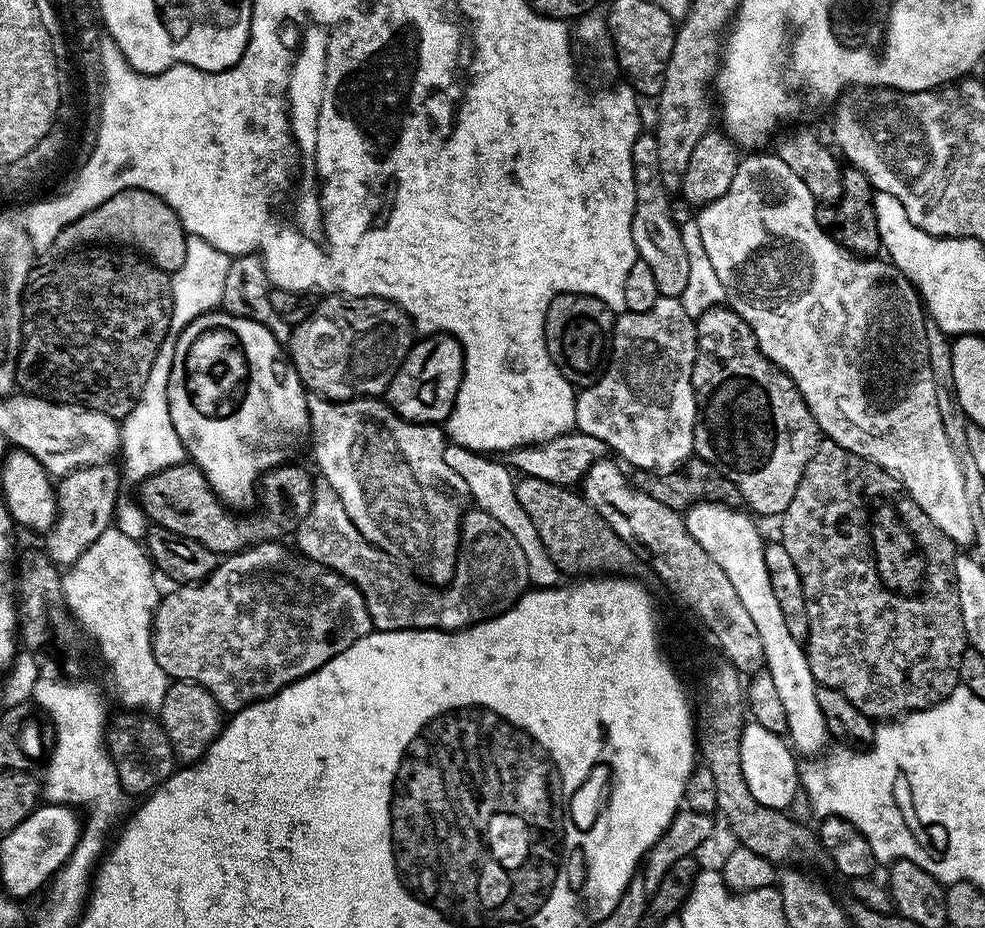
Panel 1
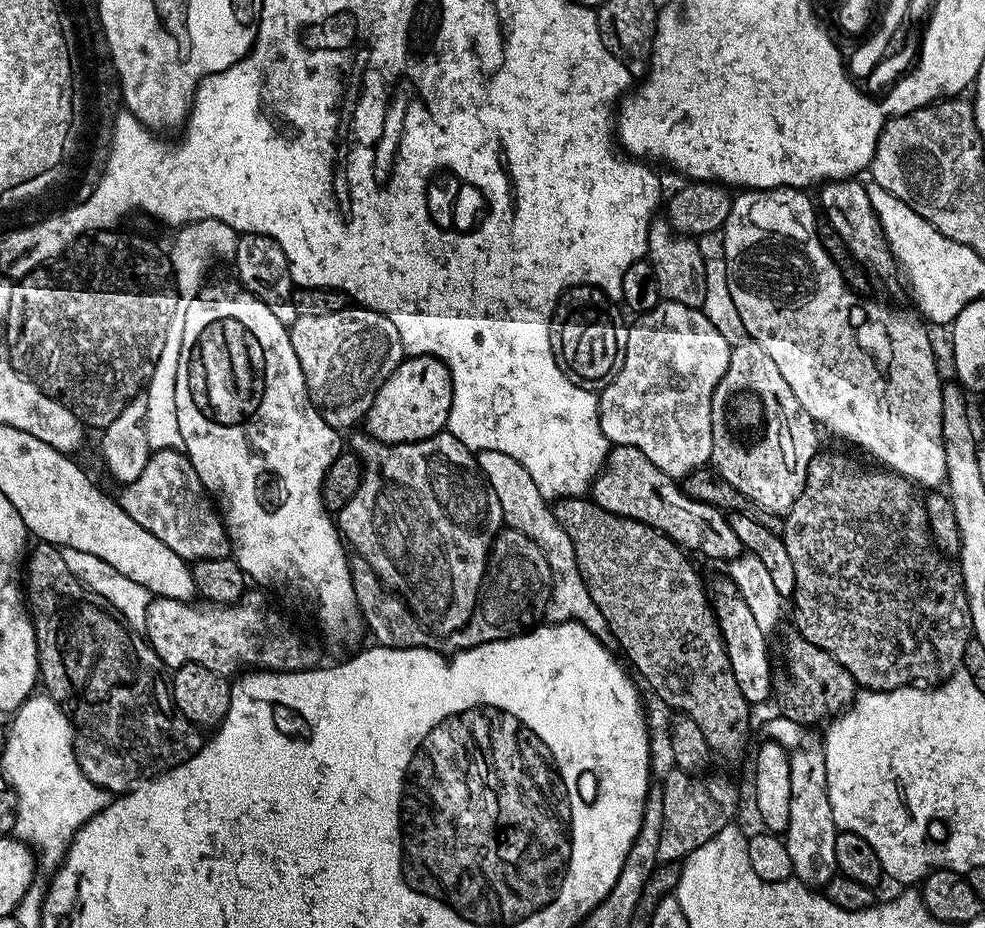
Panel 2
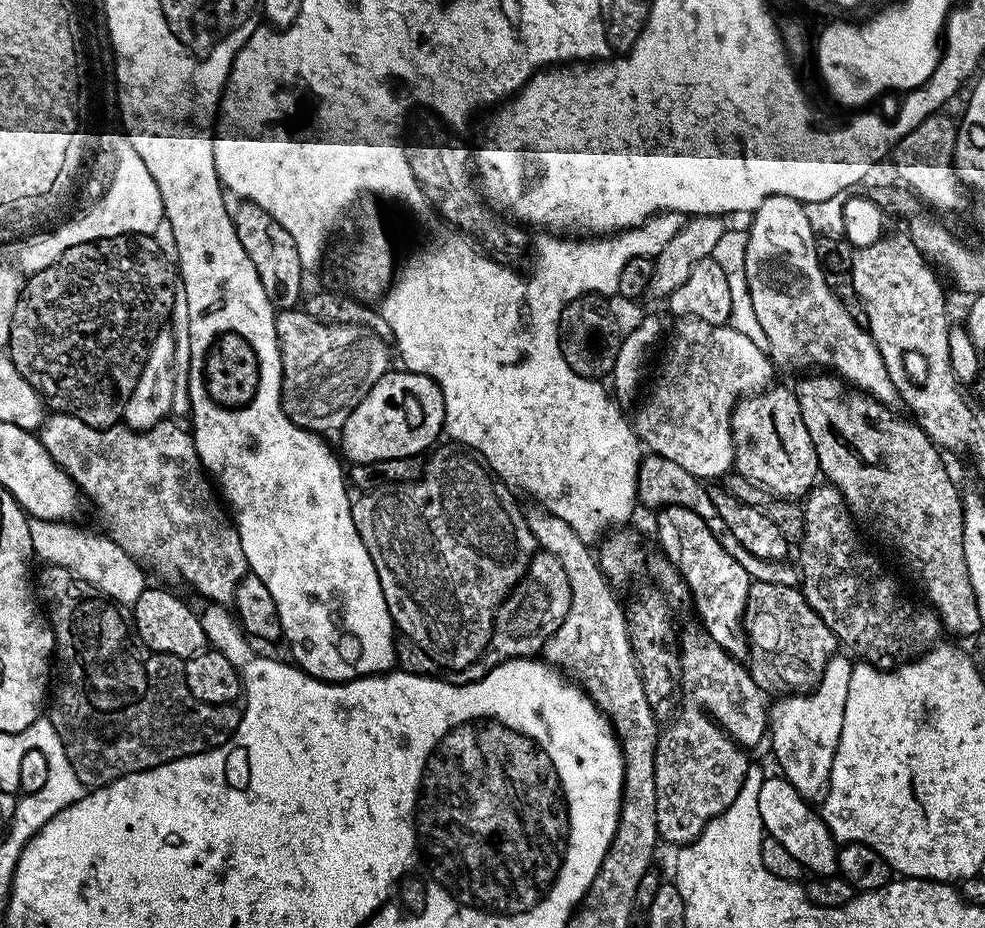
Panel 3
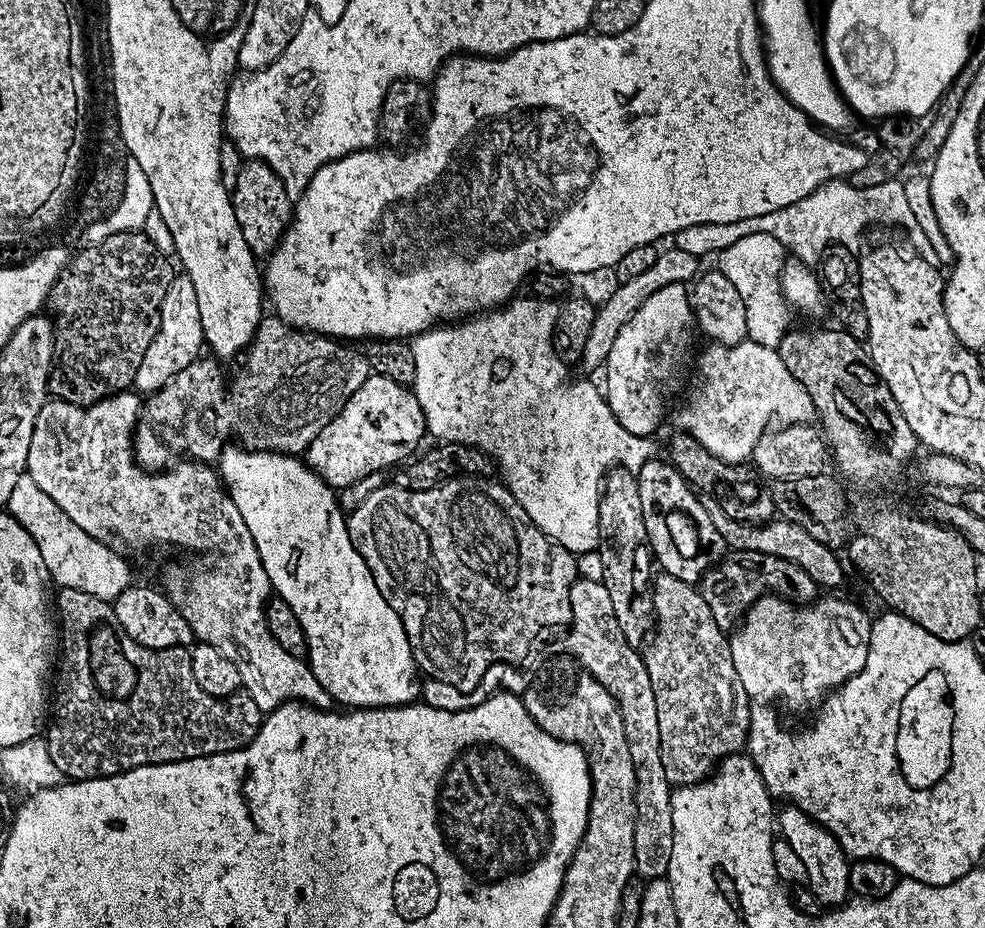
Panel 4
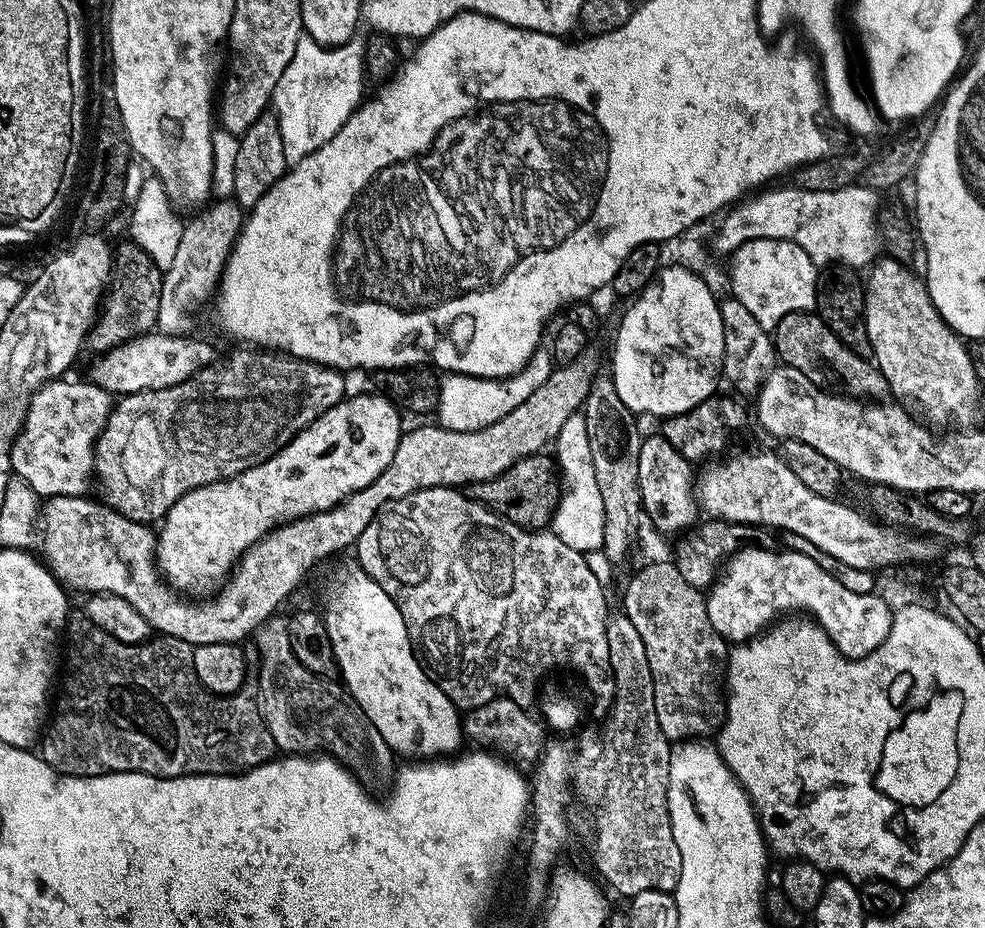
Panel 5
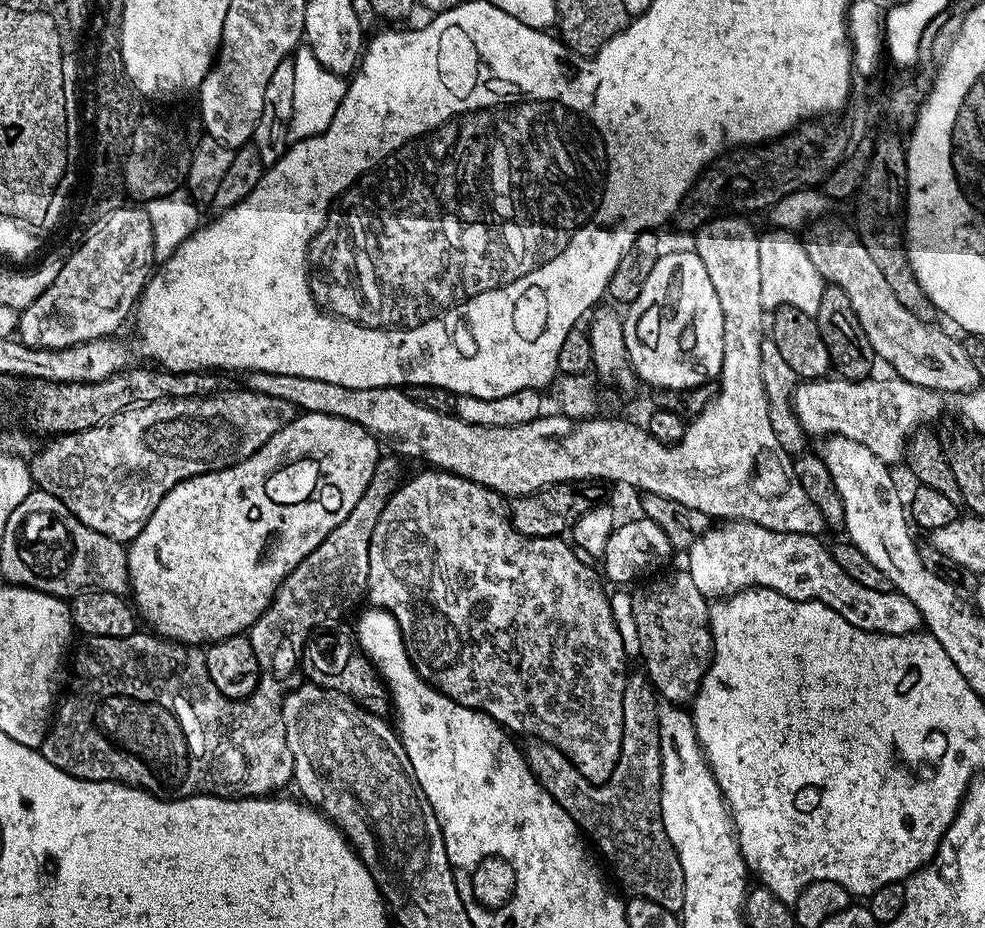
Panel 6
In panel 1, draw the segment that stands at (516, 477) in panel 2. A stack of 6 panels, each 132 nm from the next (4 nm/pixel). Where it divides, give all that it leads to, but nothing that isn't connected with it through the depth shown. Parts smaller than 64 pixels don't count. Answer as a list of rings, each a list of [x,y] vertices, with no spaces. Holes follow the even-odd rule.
[[[449,443],[444,449],[444,461],[458,478],[462,478],[466,492],[472,495],[472,500],[477,509],[490,518],[498,518],[510,534],[514,534],[514,542],[522,546],[522,554],[526,554],[526,570],[528,571],[529,585],[538,588],[557,587],[558,569],[556,563],[550,558],[542,538],[538,538],[538,530],[534,530],[534,522],[530,522],[530,514],[522,510],[522,502],[518,502],[516,493],[516,480],[507,464],[496,458],[489,458],[487,455],[471,452],[460,444]],[[497,460],[497,461],[496,461]]]

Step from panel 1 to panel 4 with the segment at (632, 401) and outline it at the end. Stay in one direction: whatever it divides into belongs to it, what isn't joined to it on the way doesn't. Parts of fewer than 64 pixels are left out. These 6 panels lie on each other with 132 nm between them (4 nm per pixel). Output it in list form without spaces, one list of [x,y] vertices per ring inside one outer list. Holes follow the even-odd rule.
[[[750,339],[740,344],[712,342],[707,346],[700,361],[699,356],[695,361],[696,377],[692,385],[691,380],[687,385],[688,397],[676,412],[676,428],[696,438],[710,455],[726,464],[751,461],[758,438],[769,431],[773,422],[783,426],[812,424],[817,419],[810,394],[786,370],[786,362],[782,362],[777,349],[758,346],[758,342]]]

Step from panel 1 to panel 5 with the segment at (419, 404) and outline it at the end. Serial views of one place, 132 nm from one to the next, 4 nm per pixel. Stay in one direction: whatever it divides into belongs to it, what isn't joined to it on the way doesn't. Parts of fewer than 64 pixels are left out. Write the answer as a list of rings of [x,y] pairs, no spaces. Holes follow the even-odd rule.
[[[387,395],[380,396],[352,396],[340,400],[331,408],[326,410],[326,414],[322,414],[310,426],[302,429],[298,435],[294,437],[288,444],[277,448],[272,455],[255,464],[253,468],[248,468],[244,472],[240,472],[236,476],[228,476],[225,480],[219,480],[213,484],[203,484],[200,488],[189,488],[181,491],[181,496],[173,502],[168,508],[168,513],[164,516],[164,525],[158,528],[156,537],[156,566],[165,581],[177,593],[192,594],[195,588],[208,588],[211,584],[219,585],[237,567],[237,563],[241,556],[248,548],[254,547],[265,535],[271,532],[272,529],[279,528],[281,524],[287,524],[293,520],[299,520],[301,516],[312,516],[315,512],[325,512],[334,507],[335,504],[342,503],[348,496],[356,491],[362,490],[363,487],[370,486],[372,482],[388,466],[391,458],[394,457],[394,452],[398,449],[400,437],[402,435],[402,427],[400,428],[401,409]]]

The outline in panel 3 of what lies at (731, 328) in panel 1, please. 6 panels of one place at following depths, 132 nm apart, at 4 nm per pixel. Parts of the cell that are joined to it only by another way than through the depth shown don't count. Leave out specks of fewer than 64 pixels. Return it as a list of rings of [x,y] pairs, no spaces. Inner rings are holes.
[[[769,386],[763,392],[737,402],[732,412],[732,445],[736,451],[734,468],[739,475],[769,492],[775,492],[777,496],[800,498],[811,492],[817,483],[820,463],[814,454],[814,442],[810,442],[810,433],[806,431],[806,422],[802,422],[802,410],[795,391],[791,387],[776,387]]]

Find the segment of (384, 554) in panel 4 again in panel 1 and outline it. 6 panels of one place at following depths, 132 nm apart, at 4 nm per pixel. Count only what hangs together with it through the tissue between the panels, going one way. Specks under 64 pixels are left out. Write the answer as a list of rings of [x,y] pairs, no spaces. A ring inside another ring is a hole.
[[[315,394],[308,398],[308,427],[310,429],[310,445],[312,444],[312,456],[316,459],[316,464],[320,467],[323,479],[338,494],[350,522],[362,534],[362,538],[369,540],[378,550],[382,550],[399,567],[407,570],[411,575],[433,585],[444,586],[452,578],[454,571],[454,561],[460,543],[460,522],[462,519],[462,507],[460,508],[460,496],[452,488],[458,490],[464,488],[462,478],[450,470],[444,461],[444,449],[446,447],[446,432],[443,427],[435,424],[416,424],[412,420],[403,420],[391,406],[383,399],[370,396],[361,396],[350,400],[327,400],[324,396]]]

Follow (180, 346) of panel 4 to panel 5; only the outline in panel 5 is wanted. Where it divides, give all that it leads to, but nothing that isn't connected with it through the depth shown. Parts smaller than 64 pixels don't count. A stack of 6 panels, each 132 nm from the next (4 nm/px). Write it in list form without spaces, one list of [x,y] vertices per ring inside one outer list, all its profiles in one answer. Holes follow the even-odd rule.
[[[216,198],[193,216],[196,217],[184,225],[174,259],[168,268],[163,269],[162,298],[158,302],[156,328],[170,336],[183,336],[193,331],[192,319],[196,316],[196,307],[208,295],[209,299],[217,289],[228,253],[232,251],[236,237],[244,227],[246,212],[235,199]]]

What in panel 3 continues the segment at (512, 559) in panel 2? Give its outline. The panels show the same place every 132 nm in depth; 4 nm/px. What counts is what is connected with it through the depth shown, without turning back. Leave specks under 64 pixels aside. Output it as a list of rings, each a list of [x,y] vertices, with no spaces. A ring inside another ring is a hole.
[[[537,551],[524,576],[495,609],[490,640],[496,644],[496,652],[507,660],[539,657],[550,634],[554,634],[566,618],[571,601],[570,582],[566,578],[566,570],[562,570],[562,562],[558,562],[554,554]]]

